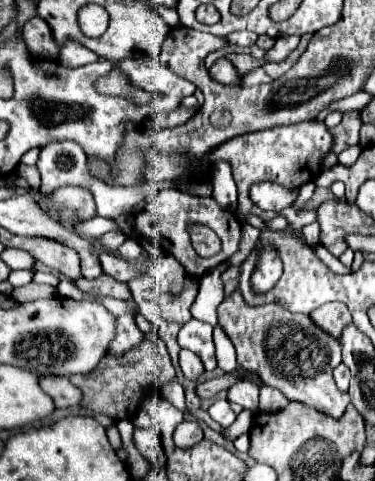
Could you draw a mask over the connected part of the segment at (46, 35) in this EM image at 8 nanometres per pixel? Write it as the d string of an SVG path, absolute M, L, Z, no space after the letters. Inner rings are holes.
M38 16L30 18L22 28L22 36L24 36L26 46L32 50L32 54L42 56L46 60L58 58L60 46L56 44L50 26L42 18L38 18Z

